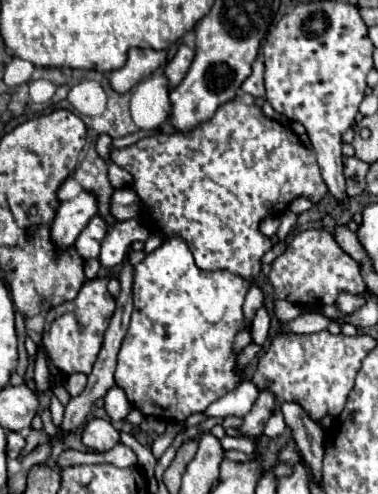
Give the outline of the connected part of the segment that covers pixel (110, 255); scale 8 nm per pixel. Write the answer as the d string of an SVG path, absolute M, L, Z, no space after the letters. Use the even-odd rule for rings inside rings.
M126 220L126 222L116 222L108 236L102 242L102 250L100 250L100 264L104 268L114 268L116 264L124 262L128 248L134 240L146 240L150 236L150 230L140 222L140 220Z

